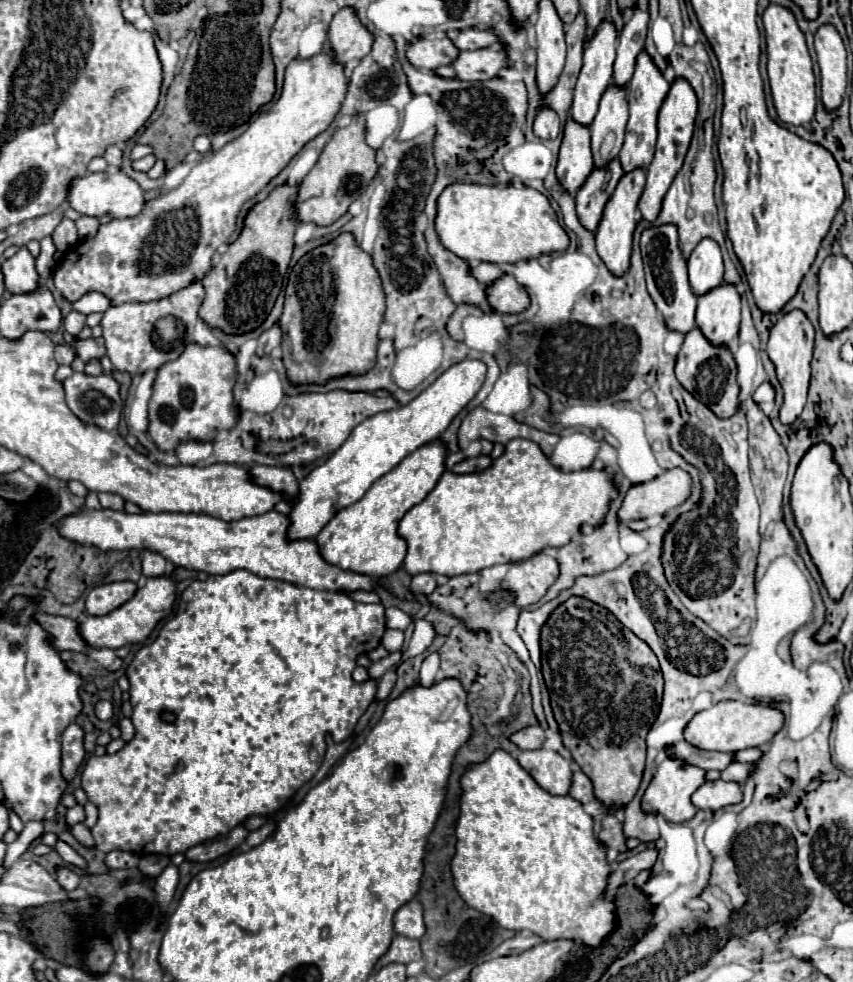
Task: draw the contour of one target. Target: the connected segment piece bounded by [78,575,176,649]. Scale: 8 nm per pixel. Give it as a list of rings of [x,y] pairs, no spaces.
[[[170,575],[148,579],[146,585],[140,587],[130,601],[126,601],[126,605],[120,605],[108,615],[102,615],[102,617],[86,615],[82,621],[78,621],[78,633],[82,633],[82,639],[86,641],[86,645],[90,645],[90,649],[104,649],[104,647],[120,649],[124,645],[142,643],[148,639],[152,629],[164,617],[172,613],[174,599],[176,599],[176,589],[174,589],[174,581]]]

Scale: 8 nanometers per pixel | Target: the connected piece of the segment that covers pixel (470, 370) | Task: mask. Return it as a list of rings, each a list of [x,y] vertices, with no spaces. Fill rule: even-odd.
[[[460,361],[444,371],[408,405],[398,407],[396,411],[378,413],[362,421],[326,463],[312,469],[308,477],[300,481],[298,499],[292,503],[292,511],[288,515],[290,529],[286,531],[286,537],[290,537],[290,541],[314,539],[340,509],[346,509],[348,505],[362,499],[370,485],[394,469],[408,453],[430,441],[436,441],[446,431],[450,421],[468,405],[468,401],[474,399],[484,383],[484,375],[486,365],[482,361]]]

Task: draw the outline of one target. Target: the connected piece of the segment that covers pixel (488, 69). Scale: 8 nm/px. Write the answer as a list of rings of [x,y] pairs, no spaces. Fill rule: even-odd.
[[[490,45],[486,49],[476,49],[476,51],[462,51],[450,67],[456,71],[458,81],[484,81],[496,77],[496,73],[506,67],[506,53],[504,47]]]

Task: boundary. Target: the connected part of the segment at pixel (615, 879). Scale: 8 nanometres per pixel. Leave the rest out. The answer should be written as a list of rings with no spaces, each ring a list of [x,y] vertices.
[[[646,849],[626,861],[620,861],[616,865],[612,865],[612,873],[608,877],[608,885],[606,885],[606,897],[614,897],[616,889],[624,883],[630,883],[640,871],[650,869],[656,861],[656,849]]]

